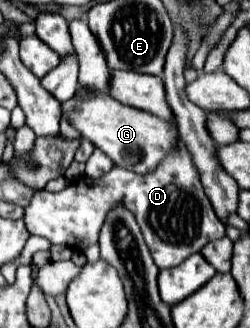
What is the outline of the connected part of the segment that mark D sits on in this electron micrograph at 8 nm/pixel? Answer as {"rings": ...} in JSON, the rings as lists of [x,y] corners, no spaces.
{"rings":[[[181,139],[173,151],[167,153],[163,163],[159,163],[159,169],[147,175],[113,167],[99,179],[83,177],[73,181],[73,185],[61,193],[37,191],[29,203],[29,209],[25,209],[25,225],[31,235],[45,237],[53,245],[85,251],[91,243],[97,243],[109,207],[121,201],[135,215],[159,269],[175,267],[189,255],[199,253],[209,241],[225,237],[225,225],[217,219],[199,181],[199,173],[193,167],[191,153]]]}

